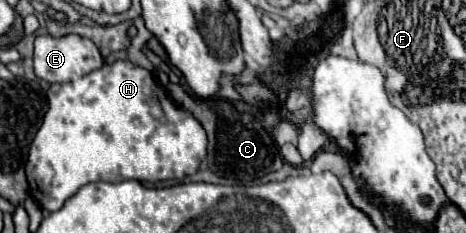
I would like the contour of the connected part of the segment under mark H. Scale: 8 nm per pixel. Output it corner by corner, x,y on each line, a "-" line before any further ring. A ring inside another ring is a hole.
129,60
105,64
103,68
75,82
51,84
47,98
49,110
31,142
25,174
29,194
41,208
47,208
49,212
59,210
69,196
89,182
181,180
195,174
207,156
207,134
199,120
195,120
195,116
191,116
187,110
177,108
157,86
149,70
135,66

